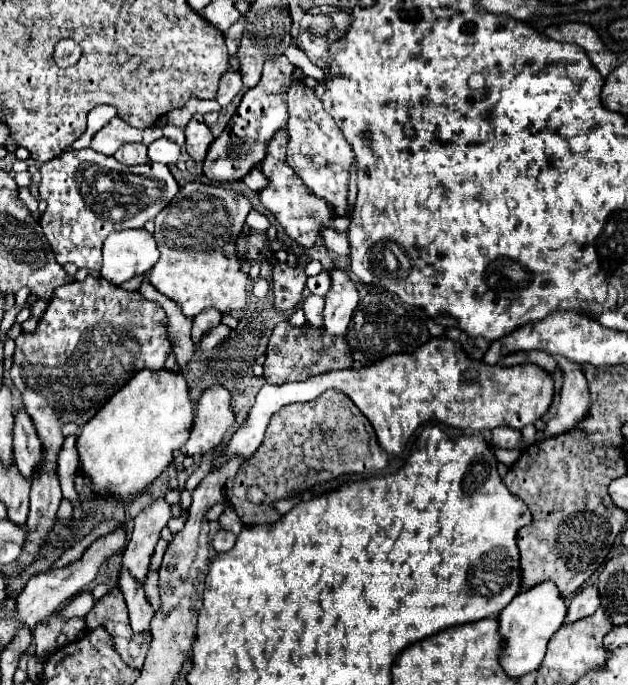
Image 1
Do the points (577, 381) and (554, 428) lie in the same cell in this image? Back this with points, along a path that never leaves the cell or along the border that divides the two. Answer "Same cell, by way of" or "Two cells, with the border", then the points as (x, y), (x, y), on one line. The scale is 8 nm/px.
Same cell, by way of (576, 406)

